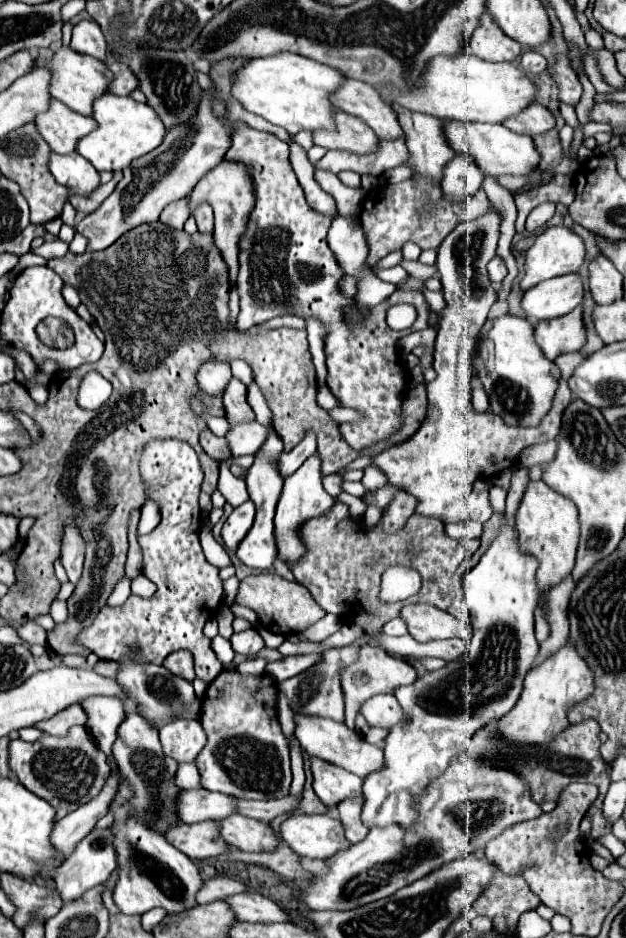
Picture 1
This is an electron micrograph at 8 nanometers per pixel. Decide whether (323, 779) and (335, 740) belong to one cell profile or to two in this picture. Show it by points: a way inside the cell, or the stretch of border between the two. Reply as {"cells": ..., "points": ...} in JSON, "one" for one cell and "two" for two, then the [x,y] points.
{"cells":"two","points":[[310,757],[317,757],[322,759],[322,761],[336,765],[336,767],[346,769],[346,771],[364,780]]}

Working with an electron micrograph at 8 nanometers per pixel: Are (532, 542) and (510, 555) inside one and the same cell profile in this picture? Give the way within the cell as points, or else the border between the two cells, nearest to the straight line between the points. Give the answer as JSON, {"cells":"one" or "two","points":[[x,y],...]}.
{"cells":"two","points":[[515,528],[517,530],[518,547],[522,550],[522,553],[535,557],[539,563],[536,571],[539,603],[534,613],[535,631]]}

